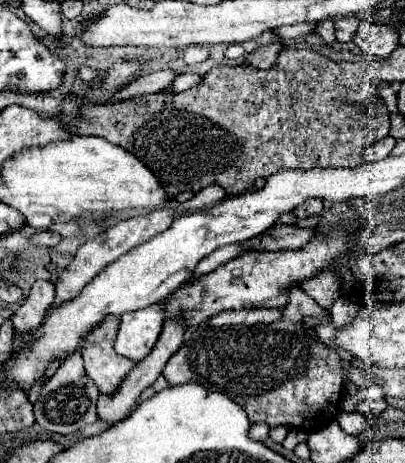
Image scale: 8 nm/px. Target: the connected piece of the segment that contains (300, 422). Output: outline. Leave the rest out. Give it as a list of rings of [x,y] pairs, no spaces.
[[[294,288],[290,292],[290,302],[288,306],[282,310],[284,314],[284,320],[282,322],[274,322],[274,324],[256,324],[256,326],[218,326],[218,328],[212,328],[212,326],[198,326],[192,336],[182,344],[182,348],[168,360],[162,376],[168,380],[170,386],[180,386],[180,384],[186,384],[186,382],[196,382],[212,392],[218,392],[218,394],[224,394],[228,396],[230,400],[234,400],[238,406],[242,406],[248,414],[248,420],[250,422],[266,422],[270,428],[274,426],[286,426],[286,428],[296,428],[300,432],[306,432],[310,434],[312,430],[320,430],[324,426],[328,426],[328,422],[332,422],[334,414],[338,414],[340,410],[340,404],[342,404],[342,398],[344,398],[344,388],[342,388],[342,368],[340,368],[340,360],[338,360],[338,354],[336,350],[328,348],[322,340],[312,340],[304,328],[302,328],[302,300],[310,300],[308,294],[304,294],[304,290],[298,290]]]

